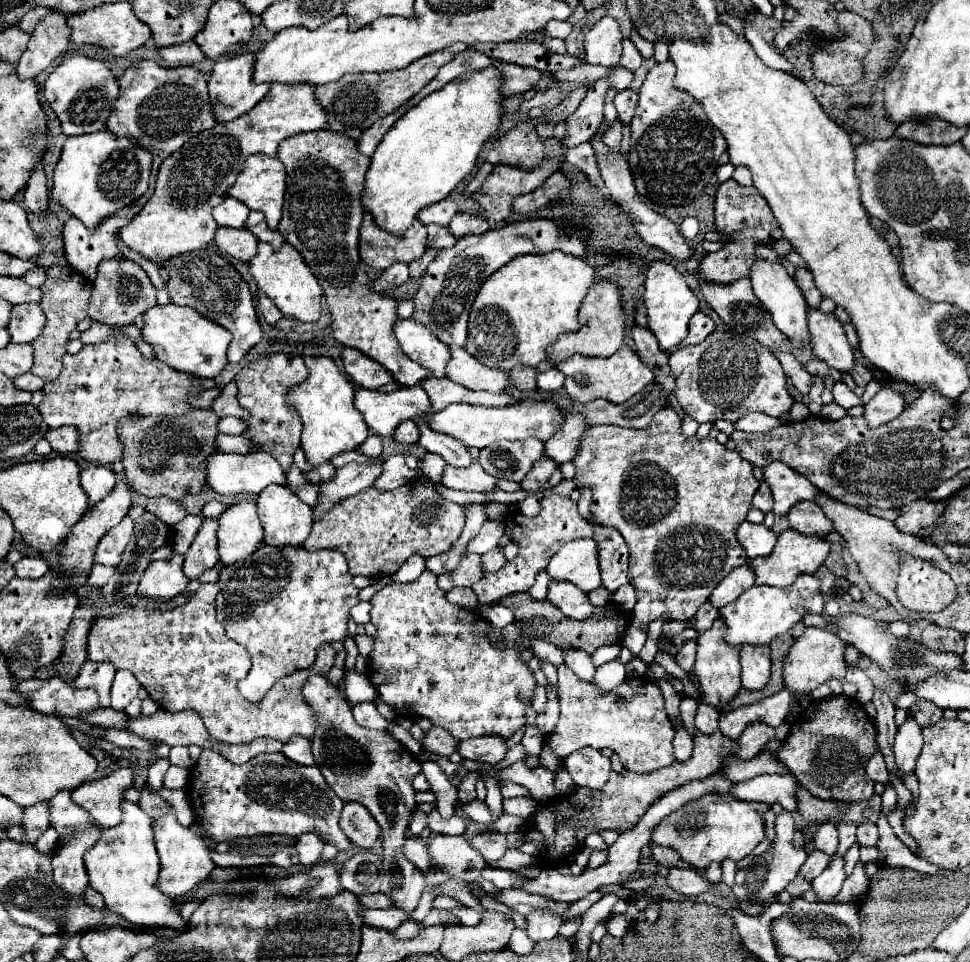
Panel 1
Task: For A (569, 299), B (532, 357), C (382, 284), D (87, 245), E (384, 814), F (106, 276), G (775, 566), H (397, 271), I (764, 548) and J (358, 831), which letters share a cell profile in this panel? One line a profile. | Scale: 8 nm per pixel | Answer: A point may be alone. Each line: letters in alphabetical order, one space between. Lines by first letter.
A B
C H
D
E
F
G
I
J

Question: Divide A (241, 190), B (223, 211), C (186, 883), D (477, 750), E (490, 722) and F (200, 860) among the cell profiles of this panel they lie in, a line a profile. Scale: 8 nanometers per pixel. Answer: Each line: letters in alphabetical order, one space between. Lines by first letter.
A
B
C F
D
E

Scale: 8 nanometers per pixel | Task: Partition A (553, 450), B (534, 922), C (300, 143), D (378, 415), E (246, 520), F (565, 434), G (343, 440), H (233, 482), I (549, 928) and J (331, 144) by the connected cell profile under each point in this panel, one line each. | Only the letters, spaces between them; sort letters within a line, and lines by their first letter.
A F
B I
C J
D
E
G
H

